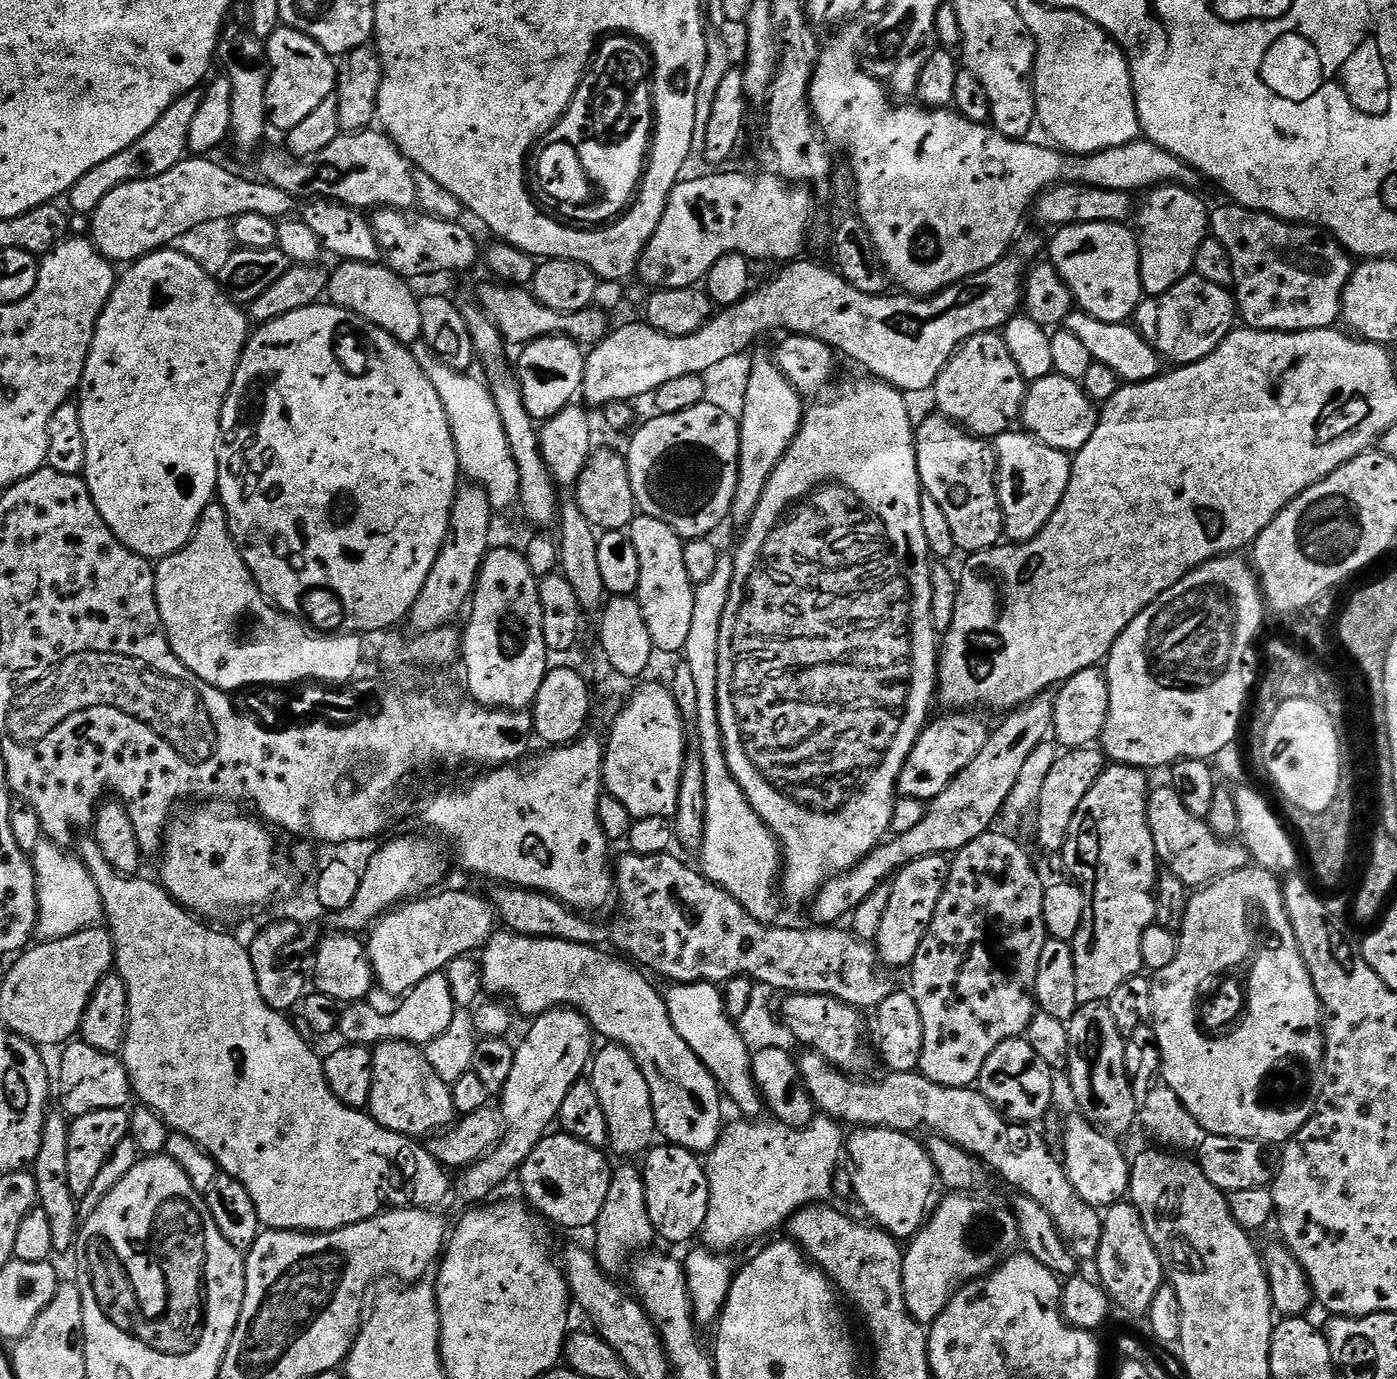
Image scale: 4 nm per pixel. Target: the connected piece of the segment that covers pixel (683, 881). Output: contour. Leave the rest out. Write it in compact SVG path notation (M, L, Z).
M676 854L627 855L614 864L614 884L619 899L620 896L624 899L624 920L614 921L608 928L608 936L617 953L631 958L649 973L657 972L668 982L677 984L723 986L729 980L747 978L757 985L777 988L780 994L801 992L807 996L832 996L861 1010L875 1010L891 998L893 973L882 963L875 943L861 940L855 932L843 932L840 926L812 926L809 932L803 932L800 928L763 924L754 919L730 893L724 892L717 884L711 884L703 871L683 864Z

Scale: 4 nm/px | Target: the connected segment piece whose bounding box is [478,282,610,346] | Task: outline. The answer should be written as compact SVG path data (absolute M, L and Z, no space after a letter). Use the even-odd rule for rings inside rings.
M499 283L484 284L480 288L479 303L498 326L501 336L509 345L523 346L544 336L571 336L584 346L595 346L609 331L609 317L601 309L593 306L581 312L559 312L542 306L527 287L501 286ZM608 319L608 320L607 320Z

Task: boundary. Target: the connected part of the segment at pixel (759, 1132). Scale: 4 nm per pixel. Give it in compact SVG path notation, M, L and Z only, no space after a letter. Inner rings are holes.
M823 1114L817 1115L815 1120L810 1122L810 1124L808 1126L806 1126L804 1129L788 1128L786 1125L781 1124L779 1122L771 1122L772 1124L756 1124L756 1123L760 1123L760 1122L753 1122L751 1119L748 1119L748 1118L736 1118L736 1121L734 1121L732 1125L730 1125L731 1123L729 1123L727 1125L727 1127L725 1127L723 1129L723 1131L721 1131L720 1137L718 1138L718 1142L714 1145L714 1147L712 1147L711 1152L707 1153L706 1171L708 1173L708 1185L710 1186L710 1206L708 1207L708 1210L706 1212L706 1222L704 1223L702 1240L703 1240L703 1243L705 1245L707 1245L707 1247L709 1247L713 1250L732 1250L732 1249L728 1249L728 1248L734 1247L735 1244L742 1243L743 1240L756 1240L759 1238L759 1236L764 1236L767 1234L767 1232L774 1231L775 1228L778 1227L780 1223L781 1223L780 1224L780 1227L781 1227L781 1225L783 1225L785 1223L785 1221L787 1221L789 1218L791 1218L791 1216L793 1216L793 1214L795 1214L795 1212L800 1211L800 1209L807 1208L809 1206L816 1206L816 1205L819 1205L821 1202L827 1201L824 1199L826 1199L827 1196L830 1195L832 1192L832 1183L834 1183L836 1180L836 1167L838 1167L840 1164L840 1156L841 1156L841 1160L842 1160L842 1157L845 1155L845 1152L846 1152L846 1132L845 1132L845 1129L843 1127L841 1127L841 1125L839 1123L837 1123L837 1121L835 1121L835 1120L823 1115Z

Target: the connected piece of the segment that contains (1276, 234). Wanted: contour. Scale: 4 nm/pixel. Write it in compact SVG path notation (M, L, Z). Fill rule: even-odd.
M1228 202L1225 208L1213 207L1210 212L1210 232L1215 239L1226 246L1232 262L1232 278L1234 281L1234 299L1238 309L1238 316L1247 327L1257 328L1259 332L1309 332L1319 328L1331 328L1341 319L1340 300L1344 297L1344 288L1352 277L1354 260L1349 253L1345 252L1343 246L1335 236L1329 234L1325 229L1310 224L1297 224L1291 220L1280 220L1277 216L1271 216L1265 212L1255 212L1249 208L1242 208L1235 202Z

